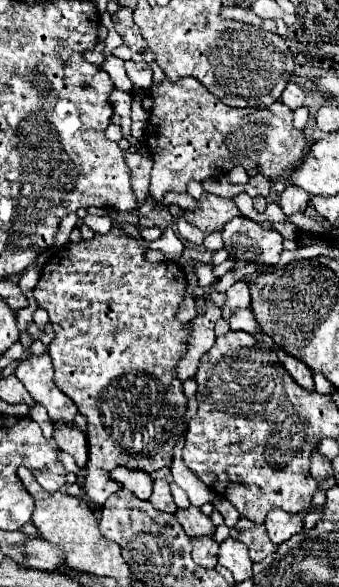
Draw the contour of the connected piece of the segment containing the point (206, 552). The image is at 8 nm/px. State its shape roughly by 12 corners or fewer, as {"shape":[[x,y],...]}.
{"shape":[[210,536],[192,538],[192,558],[214,568],[218,542]]}

